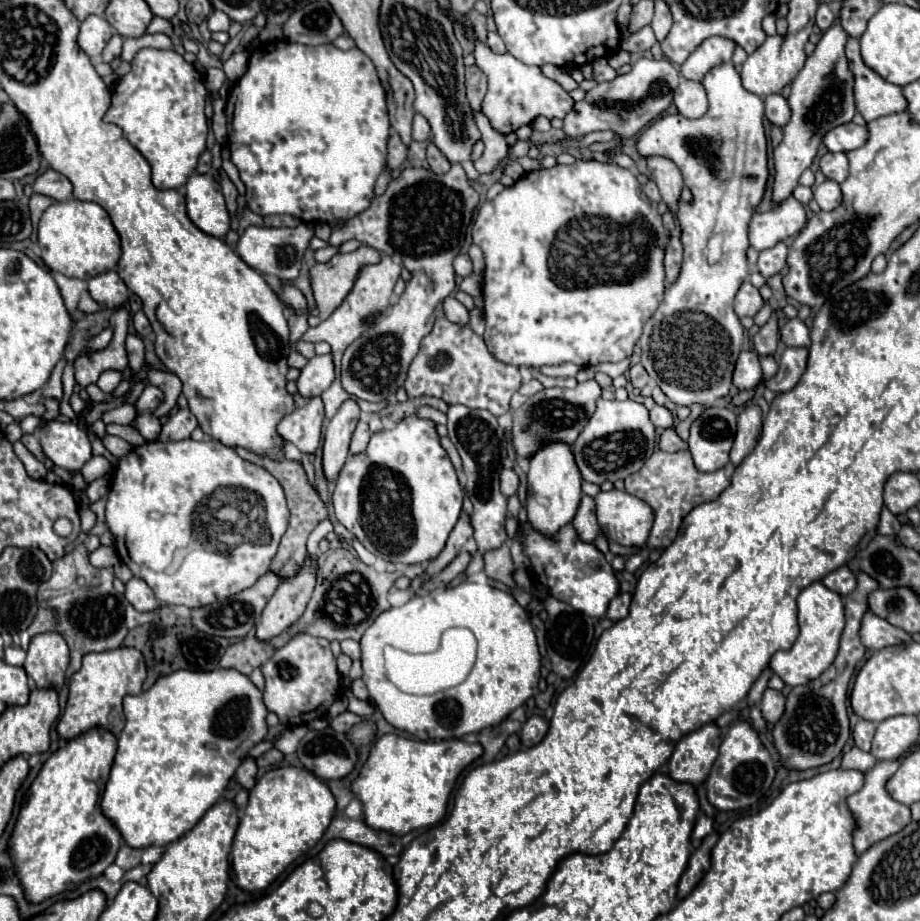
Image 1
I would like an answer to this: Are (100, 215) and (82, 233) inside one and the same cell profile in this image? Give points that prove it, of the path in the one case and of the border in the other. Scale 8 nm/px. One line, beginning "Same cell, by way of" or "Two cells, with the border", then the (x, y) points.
Same cell, by way of (83, 234)

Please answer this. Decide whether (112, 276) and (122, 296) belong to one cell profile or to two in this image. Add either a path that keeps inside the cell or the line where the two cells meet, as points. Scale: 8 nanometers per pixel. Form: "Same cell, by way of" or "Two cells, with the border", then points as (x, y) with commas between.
Same cell, by way of (113, 295)

